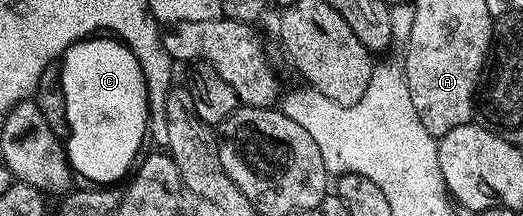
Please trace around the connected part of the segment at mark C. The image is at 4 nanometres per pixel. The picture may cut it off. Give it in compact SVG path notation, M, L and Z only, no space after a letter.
M88 37L86 39L78 39L70 49L61 57L61 85L63 86L63 109L67 123L65 126L65 146L67 148L67 159L71 162L72 172L76 176L79 175L83 179L88 179L91 185L115 185L118 184L119 171L130 172L136 166L137 160L140 158L141 150L139 146L143 143L143 138L149 135L149 116L147 114L147 86L145 85L145 77L141 73L141 65L137 61L137 57L129 50L126 45L115 37Z

